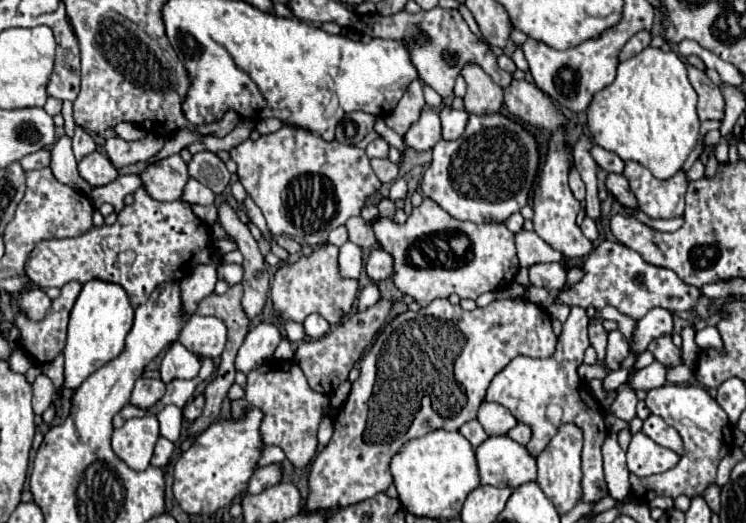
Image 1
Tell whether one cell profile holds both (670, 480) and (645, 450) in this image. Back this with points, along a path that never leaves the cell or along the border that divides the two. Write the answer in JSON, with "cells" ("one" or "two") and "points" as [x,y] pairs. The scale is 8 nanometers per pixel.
{"cells":"two","points":[[630,474],[635,474],[637,477],[649,477],[649,475],[664,473],[677,465],[680,456]]}

